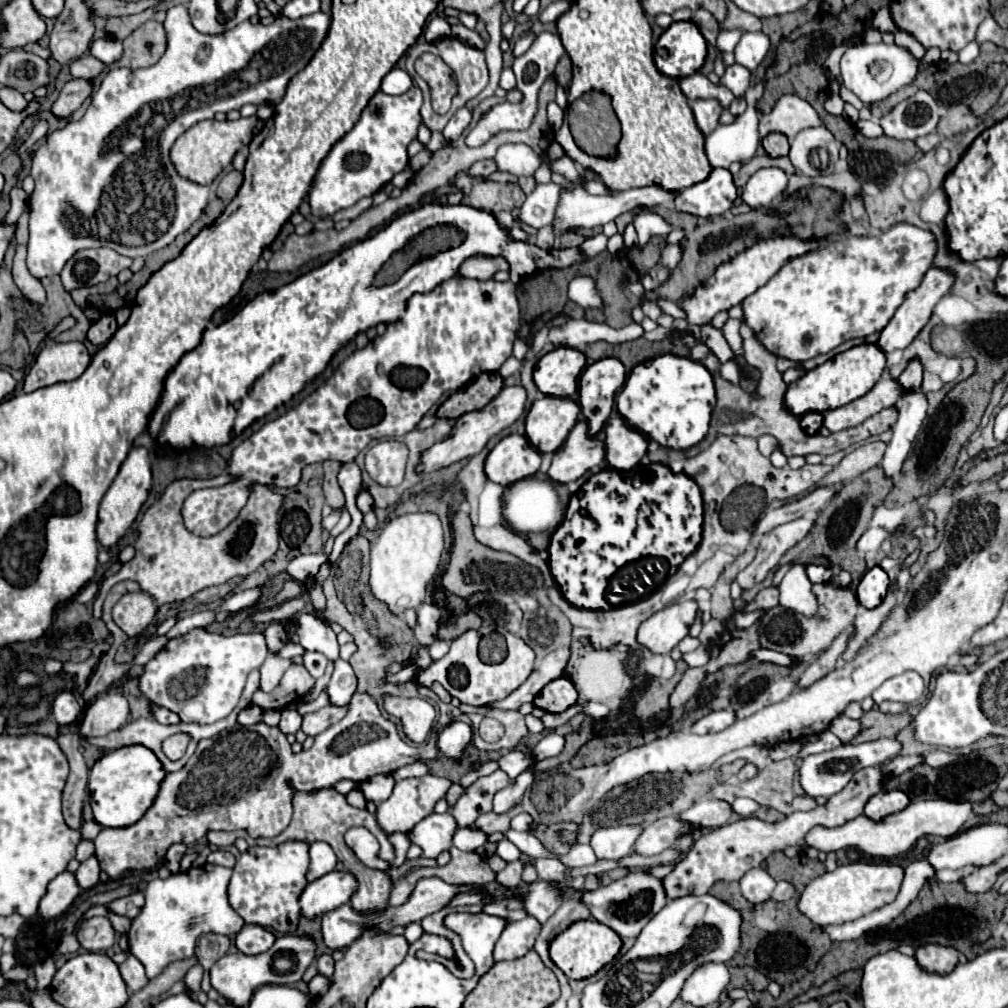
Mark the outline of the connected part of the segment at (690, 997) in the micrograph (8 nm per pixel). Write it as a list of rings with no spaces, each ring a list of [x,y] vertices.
[[[706,963],[706,967],[698,967],[698,971],[694,971],[690,975],[690,979],[686,979],[680,997],[686,1003],[692,1003],[696,1007],[706,1007],[714,1001],[718,1001],[720,993],[726,989],[730,981],[728,975],[728,967],[722,963]]]

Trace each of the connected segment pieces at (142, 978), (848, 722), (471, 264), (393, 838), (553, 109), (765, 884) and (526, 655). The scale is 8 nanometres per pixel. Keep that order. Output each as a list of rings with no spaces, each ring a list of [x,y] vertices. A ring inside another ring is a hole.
[[[130,955],[130,957],[120,965],[120,973],[122,973],[122,979],[126,981],[126,985],[128,985],[128,989],[130,989],[132,993],[140,991],[140,989],[148,983],[148,977],[146,977],[146,973],[144,973],[144,967],[142,967],[142,963],[140,963],[134,955]]]
[[[838,715],[838,717],[832,719],[832,723],[830,723],[830,731],[832,731],[842,743],[850,743],[850,741],[858,735],[860,729],[862,729],[862,727],[860,727],[860,721],[852,721],[852,719],[848,719],[846,715]]]
[[[474,257],[474,259],[468,259],[466,263],[462,263],[462,271],[460,275],[462,277],[472,277],[472,279],[478,279],[478,281],[488,281],[494,277],[496,271],[502,271],[502,269],[508,269],[508,263],[506,259],[502,257]]]
[[[390,833],[388,835],[388,841],[394,843],[396,847],[396,859],[394,859],[394,865],[402,865],[406,861],[406,851],[410,847],[410,841],[406,839],[404,833]]]
[[[552,101],[552,103],[548,105],[548,121],[550,121],[550,125],[554,127],[554,131],[558,131],[558,129],[562,127],[562,119],[564,119],[564,111]]]
[[[750,869],[740,879],[742,895],[750,903],[764,903],[764,901],[768,901],[772,891],[774,891],[774,887],[776,887],[776,881],[766,873],[766,869]]]
[[[470,629],[464,635],[460,635],[458,639],[454,639],[450,645],[450,651],[442,659],[434,661],[430,665],[430,669],[420,673],[418,683],[430,687],[434,681],[438,681],[452,697],[458,697],[462,703],[476,705],[476,707],[478,705],[490,705],[490,703],[496,703],[496,701],[508,697],[532,673],[534,651],[520,637],[506,633],[506,645],[508,645],[506,659],[502,663],[488,665],[488,663],[482,663],[478,659],[478,641],[480,641],[480,637],[478,637],[478,631],[474,631],[474,629]],[[462,665],[464,665],[464,669],[462,669]]]

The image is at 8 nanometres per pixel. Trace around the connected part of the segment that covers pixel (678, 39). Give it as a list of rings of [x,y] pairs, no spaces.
[[[692,21],[672,23],[658,39],[658,47],[666,47],[670,51],[668,59],[656,57],[656,67],[674,79],[684,79],[694,75],[706,59],[708,47],[700,29]]]

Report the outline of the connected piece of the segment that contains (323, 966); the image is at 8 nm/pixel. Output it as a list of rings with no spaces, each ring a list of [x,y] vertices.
[[[320,955],[318,957],[318,973],[330,977],[334,973],[334,959],[332,955]]]

